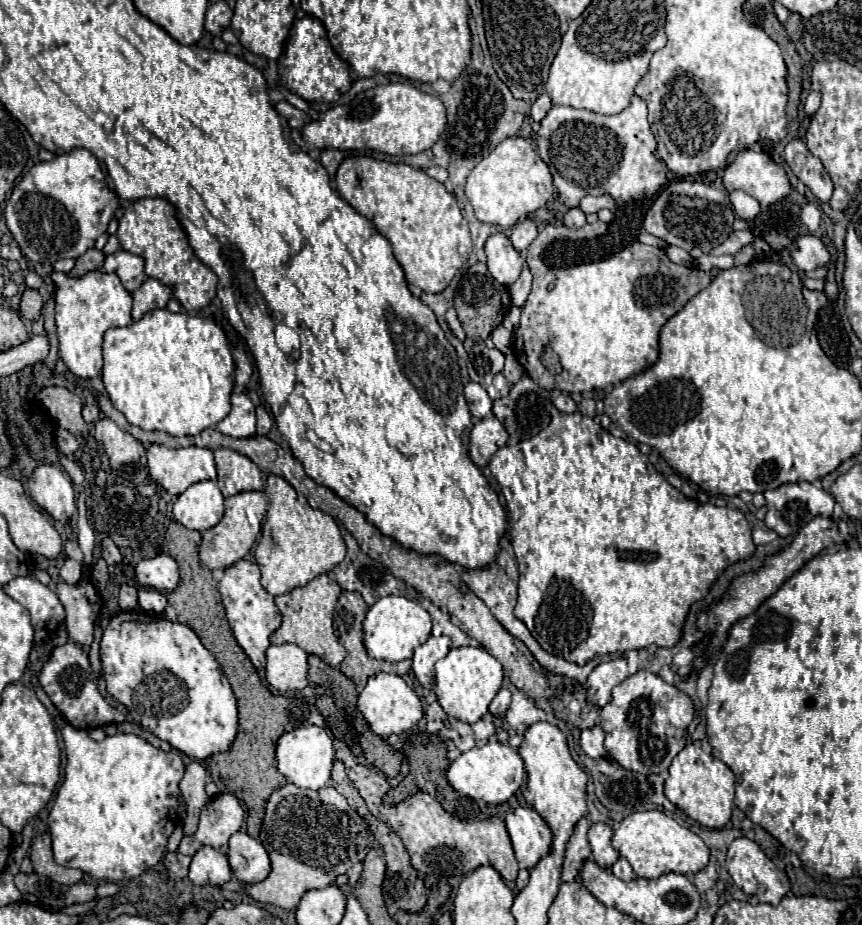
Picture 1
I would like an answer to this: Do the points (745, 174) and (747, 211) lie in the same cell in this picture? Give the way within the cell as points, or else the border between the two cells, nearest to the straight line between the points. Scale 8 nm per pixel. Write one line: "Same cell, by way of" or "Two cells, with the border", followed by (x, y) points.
Two cells, with the border (728, 194), (732, 193), (733, 191), (744, 191), (746, 194), (752, 196), (752, 198), (758, 200), (758, 202), (760, 202), (760, 206), (764, 210)

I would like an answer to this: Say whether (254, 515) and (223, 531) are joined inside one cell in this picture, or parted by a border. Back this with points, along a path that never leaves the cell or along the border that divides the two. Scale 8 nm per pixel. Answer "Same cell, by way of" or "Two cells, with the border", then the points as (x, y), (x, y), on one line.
Same cell, by way of (254, 520), (254, 530)

